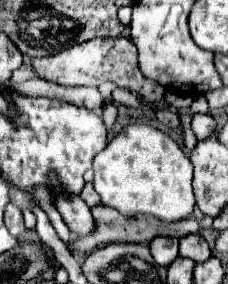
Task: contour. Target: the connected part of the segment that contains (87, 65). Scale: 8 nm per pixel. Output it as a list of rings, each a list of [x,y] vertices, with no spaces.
[[[124,36],[106,38],[106,40],[94,38],[84,44],[76,44],[68,50],[62,50],[54,56],[34,58],[32,70],[36,72],[38,78],[50,80],[62,86],[100,86],[102,82],[114,82],[120,88],[128,88],[136,92],[144,102],[150,102],[150,104],[160,102],[166,94],[166,88],[160,86],[160,82],[154,82],[142,76],[142,72],[138,70],[136,46],[132,44],[130,38],[124,38]]]

